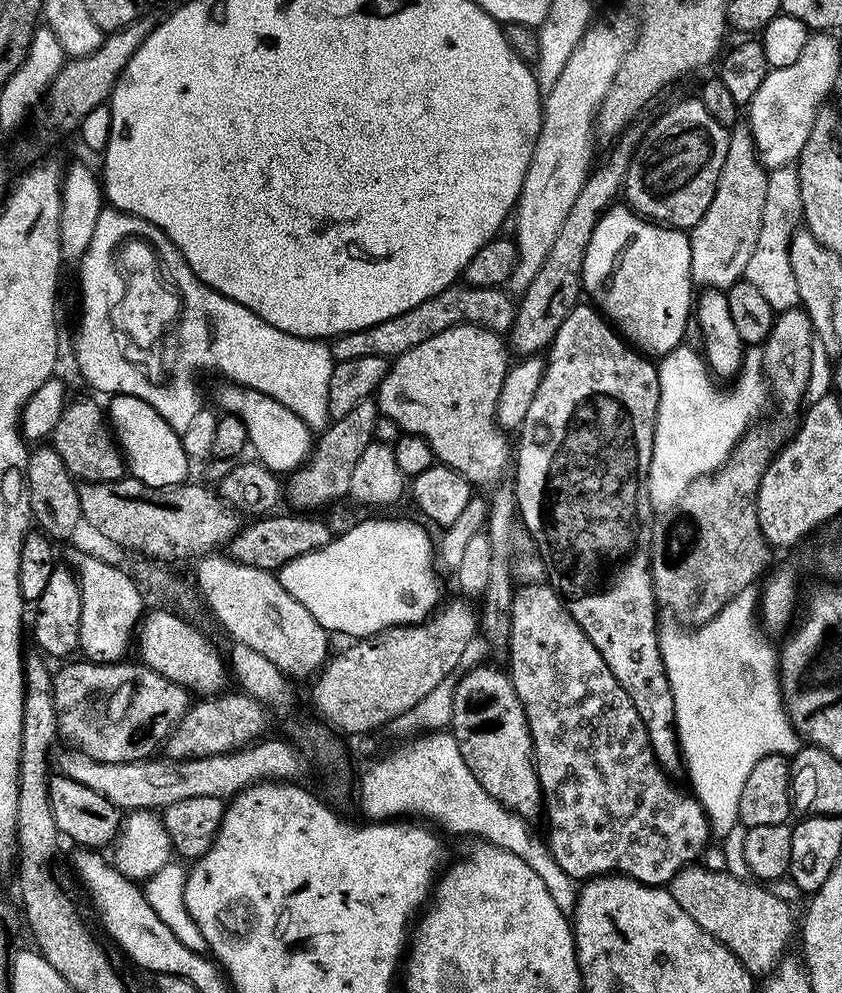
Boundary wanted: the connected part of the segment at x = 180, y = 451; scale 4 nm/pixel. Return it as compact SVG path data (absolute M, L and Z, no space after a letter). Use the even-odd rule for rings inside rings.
M113 395L106 404L108 423L115 435L120 451L123 452L126 468L136 479L141 480L146 486L174 486L183 484L189 479L188 467L190 461L184 453L184 447L180 441L180 433L176 432L154 410L154 406L143 401L142 398L132 396Z

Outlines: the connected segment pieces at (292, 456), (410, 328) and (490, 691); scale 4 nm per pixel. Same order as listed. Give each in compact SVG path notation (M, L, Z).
M231 382L221 385L216 392L215 407L221 413L242 418L251 451L256 451L254 456L259 463L277 474L291 474L312 455L313 429L306 422L302 422L302 418L298 418L294 410L282 406L282 402L253 388L243 388L241 384Z
M457 282L392 320L335 337L330 344L332 358L333 361L371 356L395 358L406 354L406 350L414 350L418 342L427 342L434 338L434 334L442 334L442 330L450 330L459 324L473 324L479 328L488 328L491 332L508 334L516 318L516 306L517 301L503 287L479 288L467 282Z
M488 667L472 668L459 677L454 690L450 733L482 789L512 814L532 822L536 815L541 815L542 797L524 704L514 690L511 675Z

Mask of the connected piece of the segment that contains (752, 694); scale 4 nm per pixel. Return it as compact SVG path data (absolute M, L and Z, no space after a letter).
M755 587L742 590L742 594L726 602L726 606L722 606L710 622L692 627L667 623L661 623L658 628L660 654L674 702L676 737L680 740L682 764L686 772L688 768L688 780L692 783L690 791L708 816L711 835L723 838L735 824L740 823L738 798L742 798L742 786L746 786L750 770L754 770L754 766L770 754L791 757L800 751L802 741L784 710L778 656L758 619L758 592Z

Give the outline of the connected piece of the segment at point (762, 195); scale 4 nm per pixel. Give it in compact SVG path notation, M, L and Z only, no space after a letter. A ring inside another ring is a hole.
M737 123L729 133L726 162L710 206L689 231L691 242L691 276L700 288L725 291L743 277L758 242L762 210L766 200L768 172L763 168L753 146L747 123Z

